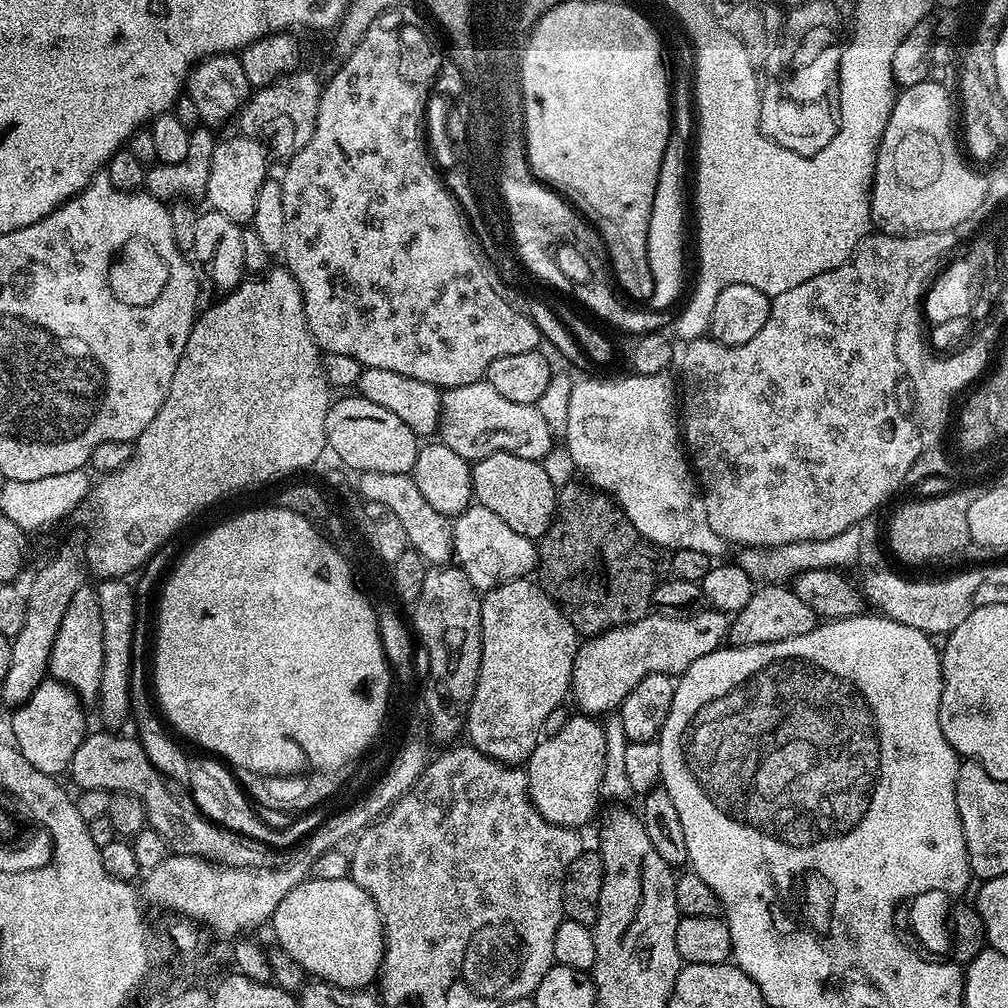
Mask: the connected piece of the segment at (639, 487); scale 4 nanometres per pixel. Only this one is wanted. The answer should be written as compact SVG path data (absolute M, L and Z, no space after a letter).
M627 374L620 376L617 380L579 380L573 383L570 390L570 407L566 414L566 430L562 434L562 440L565 440L566 450L570 458L576 463L577 469L581 473L585 472L587 483L595 486L601 492L607 492L620 509L630 518L630 522L642 534L644 539L652 544L659 546L664 550L675 550L677 548L689 548L690 550L702 550L706 555L713 558L719 557L722 541L714 530L710 530L710 518L706 518L706 502L704 501L701 489L698 487L697 477L690 467L689 457L686 455L686 449L682 443L682 428L678 423L678 392L672 389L671 375L661 374L659 376L637 376Z

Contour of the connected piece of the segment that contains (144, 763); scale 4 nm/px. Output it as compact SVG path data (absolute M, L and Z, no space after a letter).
M99 731L93 736L92 733L85 735L82 746L78 746L72 759L70 777L77 784L77 789L103 788L111 794L137 796L148 815L147 827L155 830L177 856L200 856L203 860L213 860L215 864L235 868L276 868L282 863L281 853L277 849L229 832L213 824L199 811L187 812L183 802L168 789L169 781L151 764L139 740L131 735Z

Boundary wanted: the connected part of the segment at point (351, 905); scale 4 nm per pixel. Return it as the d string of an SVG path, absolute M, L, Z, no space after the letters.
M309 878L304 880L282 902L278 902L278 910L274 910L270 921L270 929L276 935L275 943L298 966L304 968L309 977L317 981L333 984L339 988L369 987L368 983L375 981L380 974L380 963L384 957L384 927L382 918L378 914L378 906L374 898L362 886L358 886L351 878L347 880L317 880Z

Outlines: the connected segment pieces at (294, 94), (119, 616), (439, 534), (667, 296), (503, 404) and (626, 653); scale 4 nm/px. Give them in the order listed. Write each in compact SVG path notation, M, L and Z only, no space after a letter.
M302 70L291 71L271 84L257 87L238 113L239 131L263 144L273 157L298 154L314 134L321 91L322 80L314 73Z
M104 578L95 585L96 597L98 598L98 610L102 614L102 678L100 679L100 695L98 705L100 704L100 720L105 729L120 730L124 723L129 723L131 706L131 694L129 692L129 680L132 670L132 635L135 628L136 614L136 593L131 583L124 578Z
M381 472L359 473L359 495L368 502L382 502L393 514L398 514L398 522L406 530L409 545L423 560L432 566L444 566L453 559L456 539L452 537L453 521L443 516L426 498L422 498L422 490L418 490L418 482L407 472L402 474L382 474Z
M686 87L675 89L674 119L668 145L658 174L658 186L654 194L654 206L650 214L648 257L650 274L654 278L654 294L646 301L649 309L671 309L680 296L684 284L684 175L690 172L690 145L694 140L694 108Z
M487 379L447 389L441 395L438 436L447 448L454 450L454 454L469 462L498 452L543 461L554 448L552 427L548 425L546 418L542 418L539 407L535 404L510 402L510 398L498 394L498 390L494 390Z
M697 610L690 616L661 616L649 614L641 620L635 620L629 624L623 624L617 628L611 628L605 632L599 632L596 636L589 636L577 647L574 666L572 667L572 686L570 689L571 699L576 699L576 704L581 713L600 714L596 712L611 713L619 709L621 702L650 674L666 674L676 678L681 672L691 669L698 658L706 654L716 652L728 639L728 626L730 616L727 612L715 610Z

